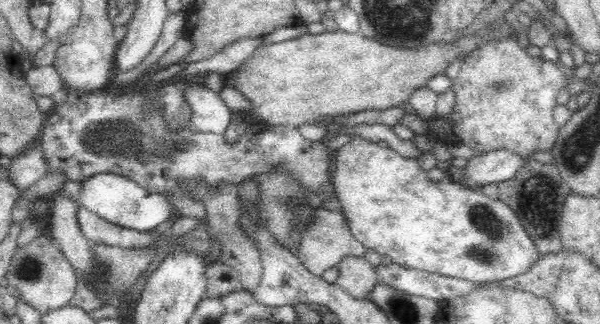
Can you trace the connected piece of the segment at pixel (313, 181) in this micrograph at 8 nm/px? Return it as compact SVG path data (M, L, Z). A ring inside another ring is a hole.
M61 81L61 87L66 87L69 93L63 109L48 114L44 120L39 143L43 146L45 160L48 162L48 173L63 171L69 181L81 183L85 178L97 173L115 173L128 177L145 189L161 194L173 194L179 197L188 197L186 185L189 180L215 184L217 181L238 184L243 178L257 173L284 172L288 173L294 181L306 192L313 191L322 201L331 199L336 195L334 176L329 172L332 150L319 141L310 141L301 136L298 128L289 124L271 125L267 122L261 125L250 125L237 141L225 142L223 134L201 133L193 126L185 131L170 131L160 117L162 103L158 99L146 99L146 93L152 92L154 86L148 90L132 92L119 96L97 89L94 93L85 93L71 88Z

